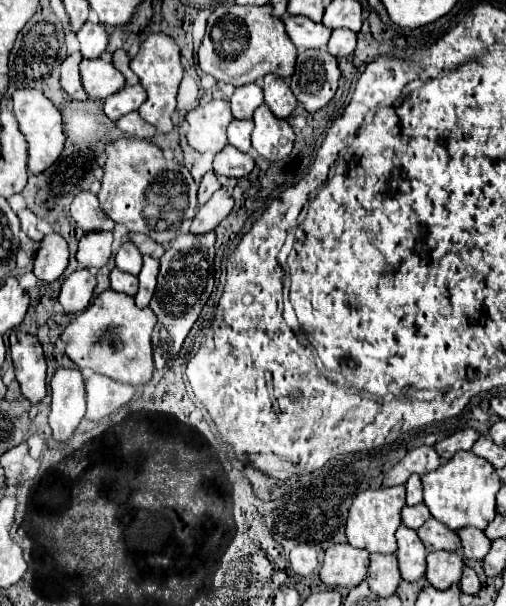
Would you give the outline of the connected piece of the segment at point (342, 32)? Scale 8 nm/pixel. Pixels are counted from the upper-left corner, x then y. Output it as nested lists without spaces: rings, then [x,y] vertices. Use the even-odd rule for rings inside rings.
[[[337,28],[331,34],[327,50],[335,58],[345,58],[355,50],[355,44],[357,44],[357,34],[355,32],[345,30],[345,28]]]

